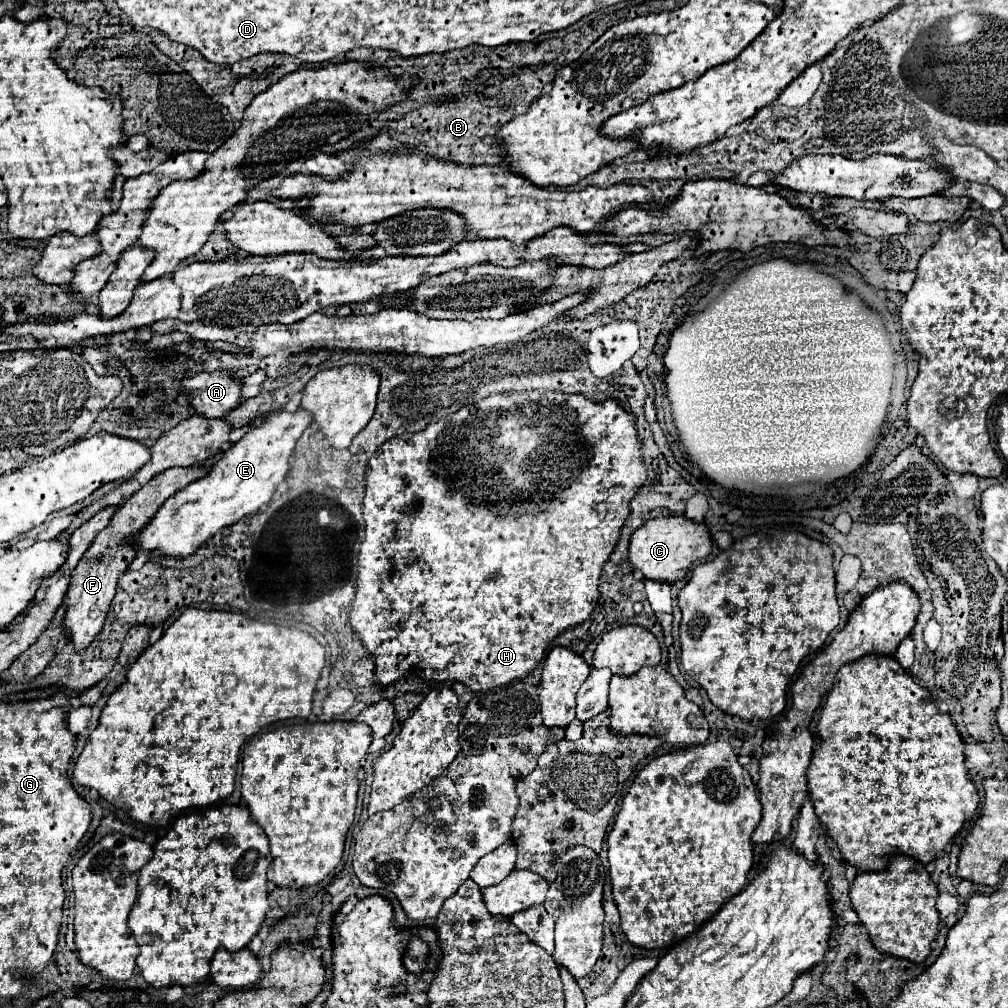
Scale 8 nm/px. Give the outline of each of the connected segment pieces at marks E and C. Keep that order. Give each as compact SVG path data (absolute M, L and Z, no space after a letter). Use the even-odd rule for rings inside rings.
M298 408L294 414L286 410L272 412L262 420L262 424L250 426L248 432L212 464L204 478L178 490L160 506L152 522L136 534L136 546L140 550L156 550L164 556L186 558L218 530L258 512L272 500L276 486L286 478L296 442L310 424L312 414Z
M660 516L650 518L644 526L630 536L630 564L638 568L644 578L658 582L678 582L686 578L692 562L704 560L712 552L710 530L704 522L692 522L684 516Z

